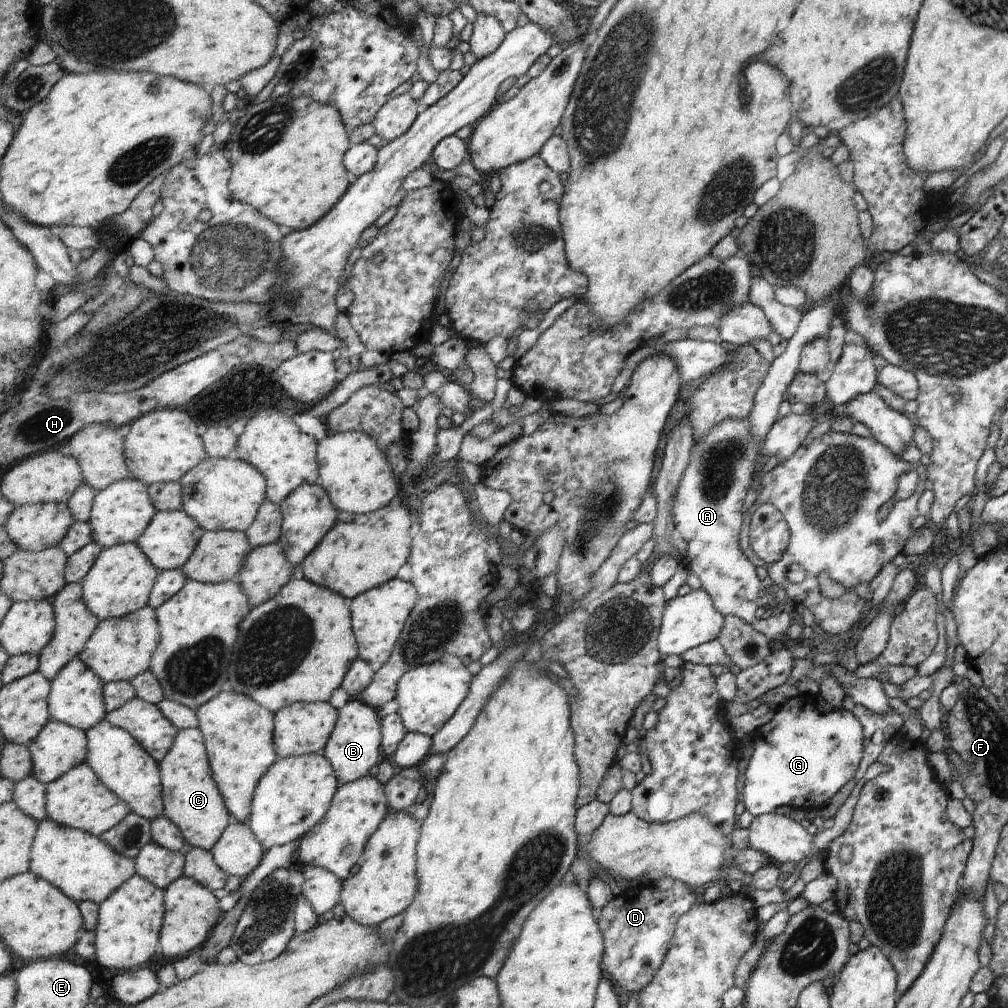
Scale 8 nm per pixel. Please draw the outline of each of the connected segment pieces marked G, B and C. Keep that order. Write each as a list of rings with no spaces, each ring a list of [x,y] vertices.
[[[791,698],[787,700],[785,704],[779,706],[777,710],[774,711],[775,715],[767,724],[755,729],[754,732],[749,736],[749,745],[753,747],[753,754],[749,758],[749,763],[745,772],[742,773],[742,788],[741,788],[741,799],[743,805],[745,806],[745,811],[749,812],[752,817],[757,817],[766,813],[774,812],[780,807],[788,807],[789,809],[805,809],[808,811],[813,811],[814,809],[820,810],[825,806],[832,796],[855,774],[858,768],[859,761],[862,757],[863,744],[862,744],[862,728],[852,714],[852,712],[847,712],[847,710],[832,709],[831,712],[823,714],[817,712],[815,707],[811,707],[811,710],[803,710],[803,706],[799,702],[795,702],[797,698]]]
[[[349,701],[339,709],[340,716],[323,754],[332,762],[339,780],[353,782],[367,776],[385,756],[382,748],[382,726],[377,710],[365,701]]]
[[[180,729],[172,750],[160,762],[166,816],[184,833],[193,847],[211,851],[234,821],[213,776],[205,737],[201,729]]]

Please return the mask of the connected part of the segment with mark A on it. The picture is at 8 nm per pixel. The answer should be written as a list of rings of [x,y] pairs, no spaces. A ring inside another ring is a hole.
[[[748,418],[722,421],[701,441],[697,443],[693,441],[691,455],[689,456],[689,467],[680,483],[673,504],[673,515],[681,538],[688,544],[687,558],[689,558],[689,565],[687,568],[701,581],[700,589],[708,594],[715,609],[719,610],[723,616],[737,616],[756,632],[763,634],[769,641],[775,641],[786,635],[786,631],[791,624],[792,613],[787,614],[787,612],[778,609],[770,614],[769,618],[758,616],[757,594],[766,583],[757,578],[756,567],[747,560],[738,546],[743,514],[741,508],[743,508],[743,501],[750,487],[750,481],[757,470],[755,462],[759,458],[759,447],[759,444],[752,438]]]

